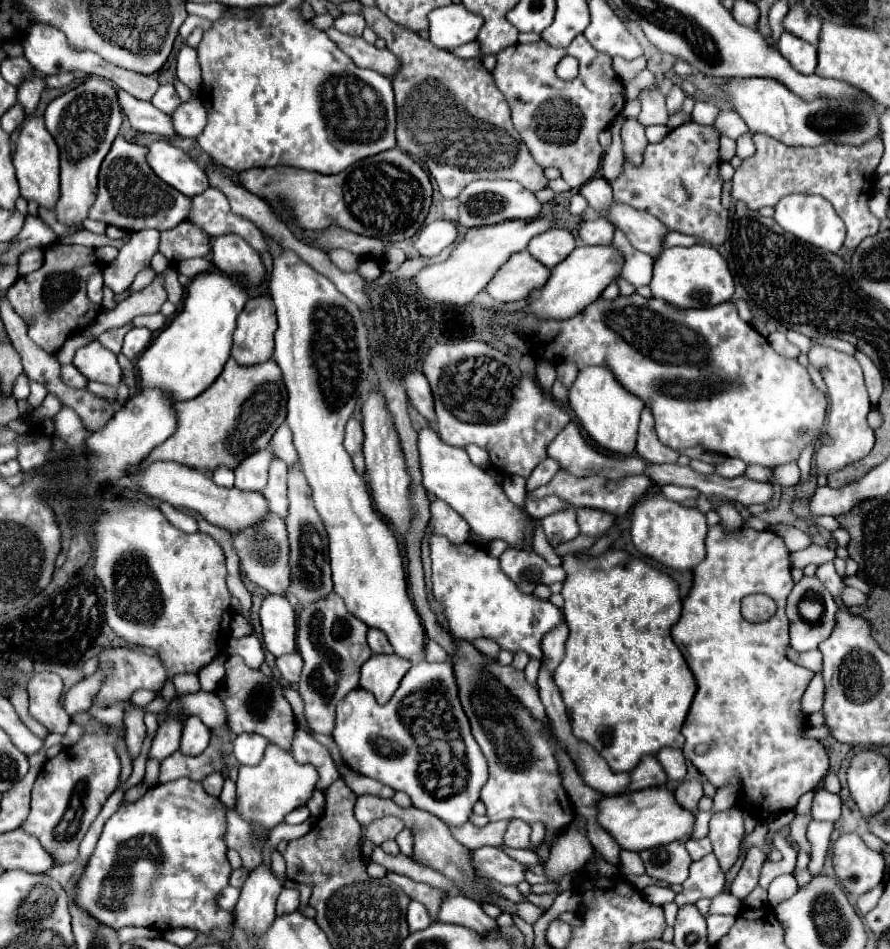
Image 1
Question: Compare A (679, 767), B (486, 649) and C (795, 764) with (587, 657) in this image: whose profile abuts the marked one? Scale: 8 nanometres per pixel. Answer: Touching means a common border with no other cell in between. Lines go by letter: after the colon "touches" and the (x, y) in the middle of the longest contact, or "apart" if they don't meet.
A: touches (668, 746)
B: apart
C: touches (677, 645)

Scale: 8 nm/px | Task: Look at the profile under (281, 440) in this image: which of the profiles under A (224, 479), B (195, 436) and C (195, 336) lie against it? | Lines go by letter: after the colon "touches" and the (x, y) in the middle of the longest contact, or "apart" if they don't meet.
A: apart
B: touches (273, 435)
C: apart

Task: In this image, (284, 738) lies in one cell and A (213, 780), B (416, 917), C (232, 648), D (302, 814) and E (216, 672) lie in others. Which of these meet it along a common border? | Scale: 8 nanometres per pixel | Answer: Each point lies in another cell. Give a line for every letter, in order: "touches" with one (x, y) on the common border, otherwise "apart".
A: apart
B: apart
C: touches (242, 659)
D: apart
E: touches (224, 672)

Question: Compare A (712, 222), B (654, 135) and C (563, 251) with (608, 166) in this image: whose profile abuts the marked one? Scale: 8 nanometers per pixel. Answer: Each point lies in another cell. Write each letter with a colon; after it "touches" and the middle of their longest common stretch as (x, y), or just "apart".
A: touches (620, 173)
B: apart
C: apart

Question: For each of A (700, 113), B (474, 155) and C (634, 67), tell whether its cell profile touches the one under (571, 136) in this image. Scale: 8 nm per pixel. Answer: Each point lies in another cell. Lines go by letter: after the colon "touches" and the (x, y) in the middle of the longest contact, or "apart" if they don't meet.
A: apart
B: touches (513, 123)
C: touches (616, 72)

